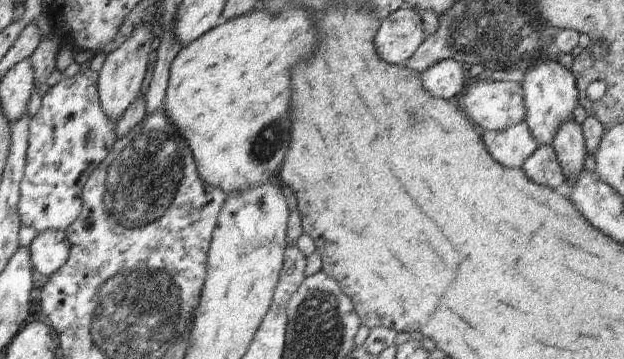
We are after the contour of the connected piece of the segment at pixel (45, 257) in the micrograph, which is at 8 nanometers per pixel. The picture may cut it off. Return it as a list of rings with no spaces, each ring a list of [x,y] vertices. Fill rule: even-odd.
[[[44,229],[35,236],[28,250],[34,269],[50,277],[68,261],[70,243],[63,230]]]

